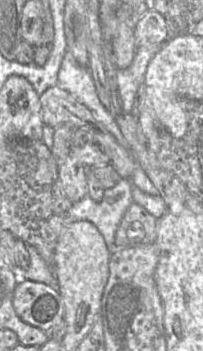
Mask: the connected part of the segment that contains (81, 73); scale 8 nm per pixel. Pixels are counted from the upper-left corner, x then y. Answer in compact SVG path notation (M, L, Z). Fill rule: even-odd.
M66 53L61 63L57 85L84 104L121 147L130 149L113 115L100 102L89 68L79 65L69 53Z

